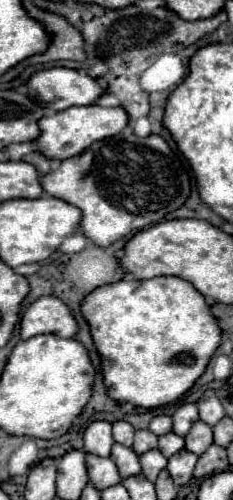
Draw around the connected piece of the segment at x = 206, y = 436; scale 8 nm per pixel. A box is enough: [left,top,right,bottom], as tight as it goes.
[185,420,213,456]

